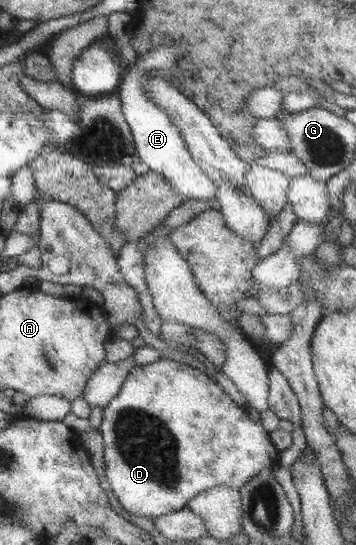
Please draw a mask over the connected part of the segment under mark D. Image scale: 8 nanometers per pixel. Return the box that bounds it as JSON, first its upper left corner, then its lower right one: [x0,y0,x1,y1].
[99,358,279,519]

